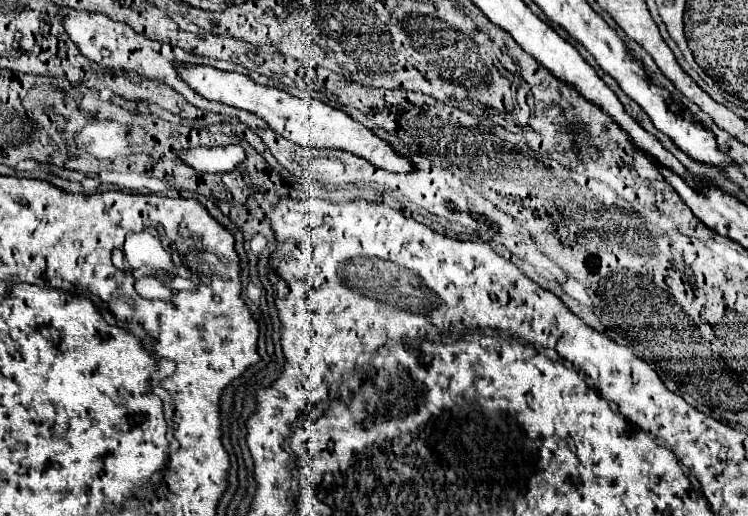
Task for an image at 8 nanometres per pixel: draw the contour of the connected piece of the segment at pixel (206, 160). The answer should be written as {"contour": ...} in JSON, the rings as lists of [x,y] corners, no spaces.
{"contour":[[[238,145],[210,147],[210,149],[198,147],[182,151],[180,159],[202,173],[222,173],[222,171],[232,171],[238,167],[238,163],[242,163],[244,149]]]}

